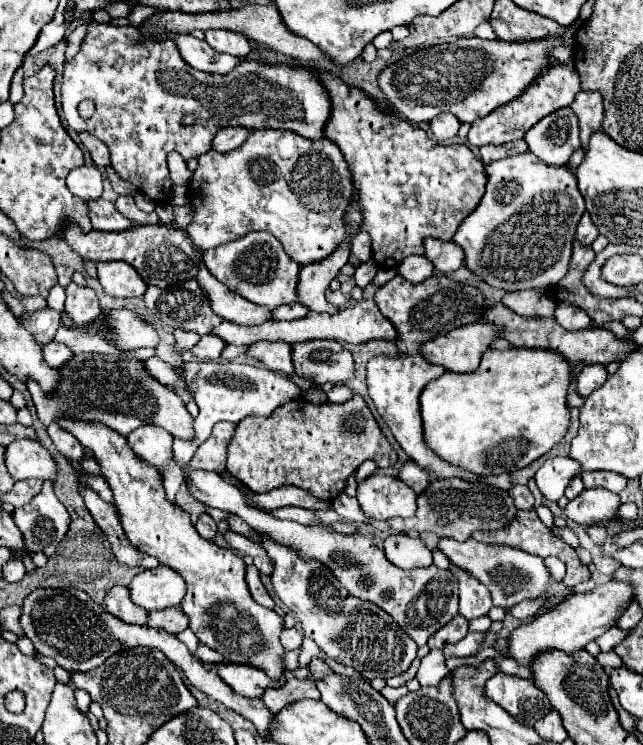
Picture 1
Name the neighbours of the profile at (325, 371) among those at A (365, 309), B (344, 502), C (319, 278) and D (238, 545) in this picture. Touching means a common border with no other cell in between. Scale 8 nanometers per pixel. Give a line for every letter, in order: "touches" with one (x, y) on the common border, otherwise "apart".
A: touches (317, 339)
B: apart
C: apart
D: apart

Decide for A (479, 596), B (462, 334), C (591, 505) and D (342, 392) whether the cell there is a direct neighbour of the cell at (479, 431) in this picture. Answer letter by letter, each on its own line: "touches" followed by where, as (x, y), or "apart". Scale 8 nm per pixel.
A: apart
B: touches (472, 370)
C: apart
D: apart

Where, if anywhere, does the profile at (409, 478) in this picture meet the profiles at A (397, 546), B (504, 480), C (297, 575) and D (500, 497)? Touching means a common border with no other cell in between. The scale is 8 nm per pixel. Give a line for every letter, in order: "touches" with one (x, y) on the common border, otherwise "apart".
A: apart
B: touches (421, 466)
C: apart
D: touches (426, 486)

